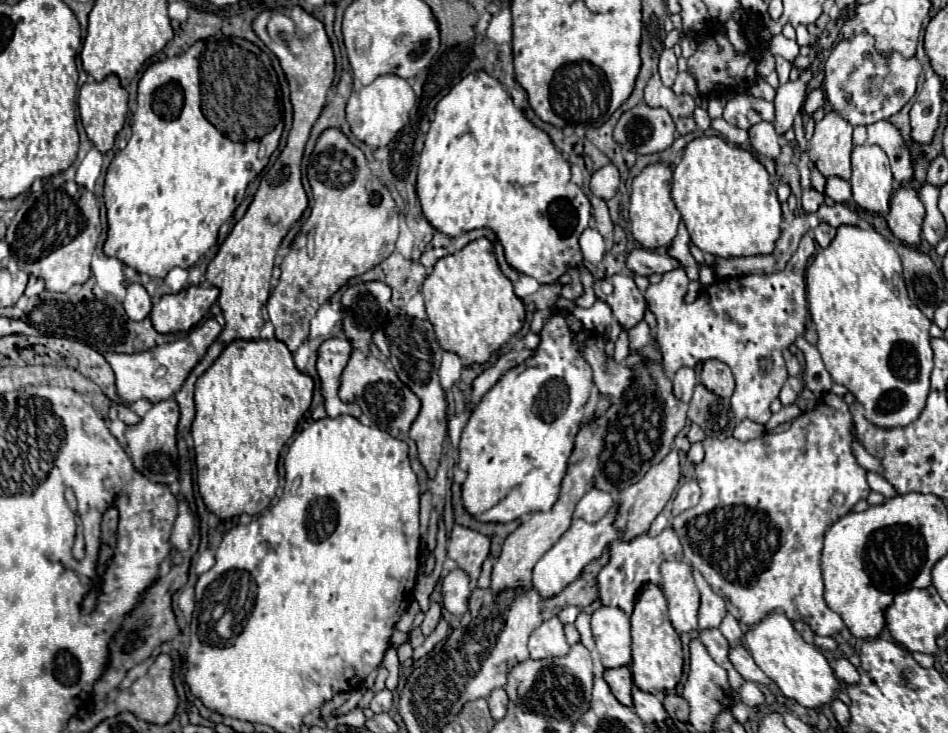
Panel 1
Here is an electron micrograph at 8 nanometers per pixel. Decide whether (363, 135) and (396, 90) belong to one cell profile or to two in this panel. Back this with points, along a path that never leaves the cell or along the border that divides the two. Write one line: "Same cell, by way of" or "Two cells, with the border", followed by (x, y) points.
Same cell, by way of (387, 116)

